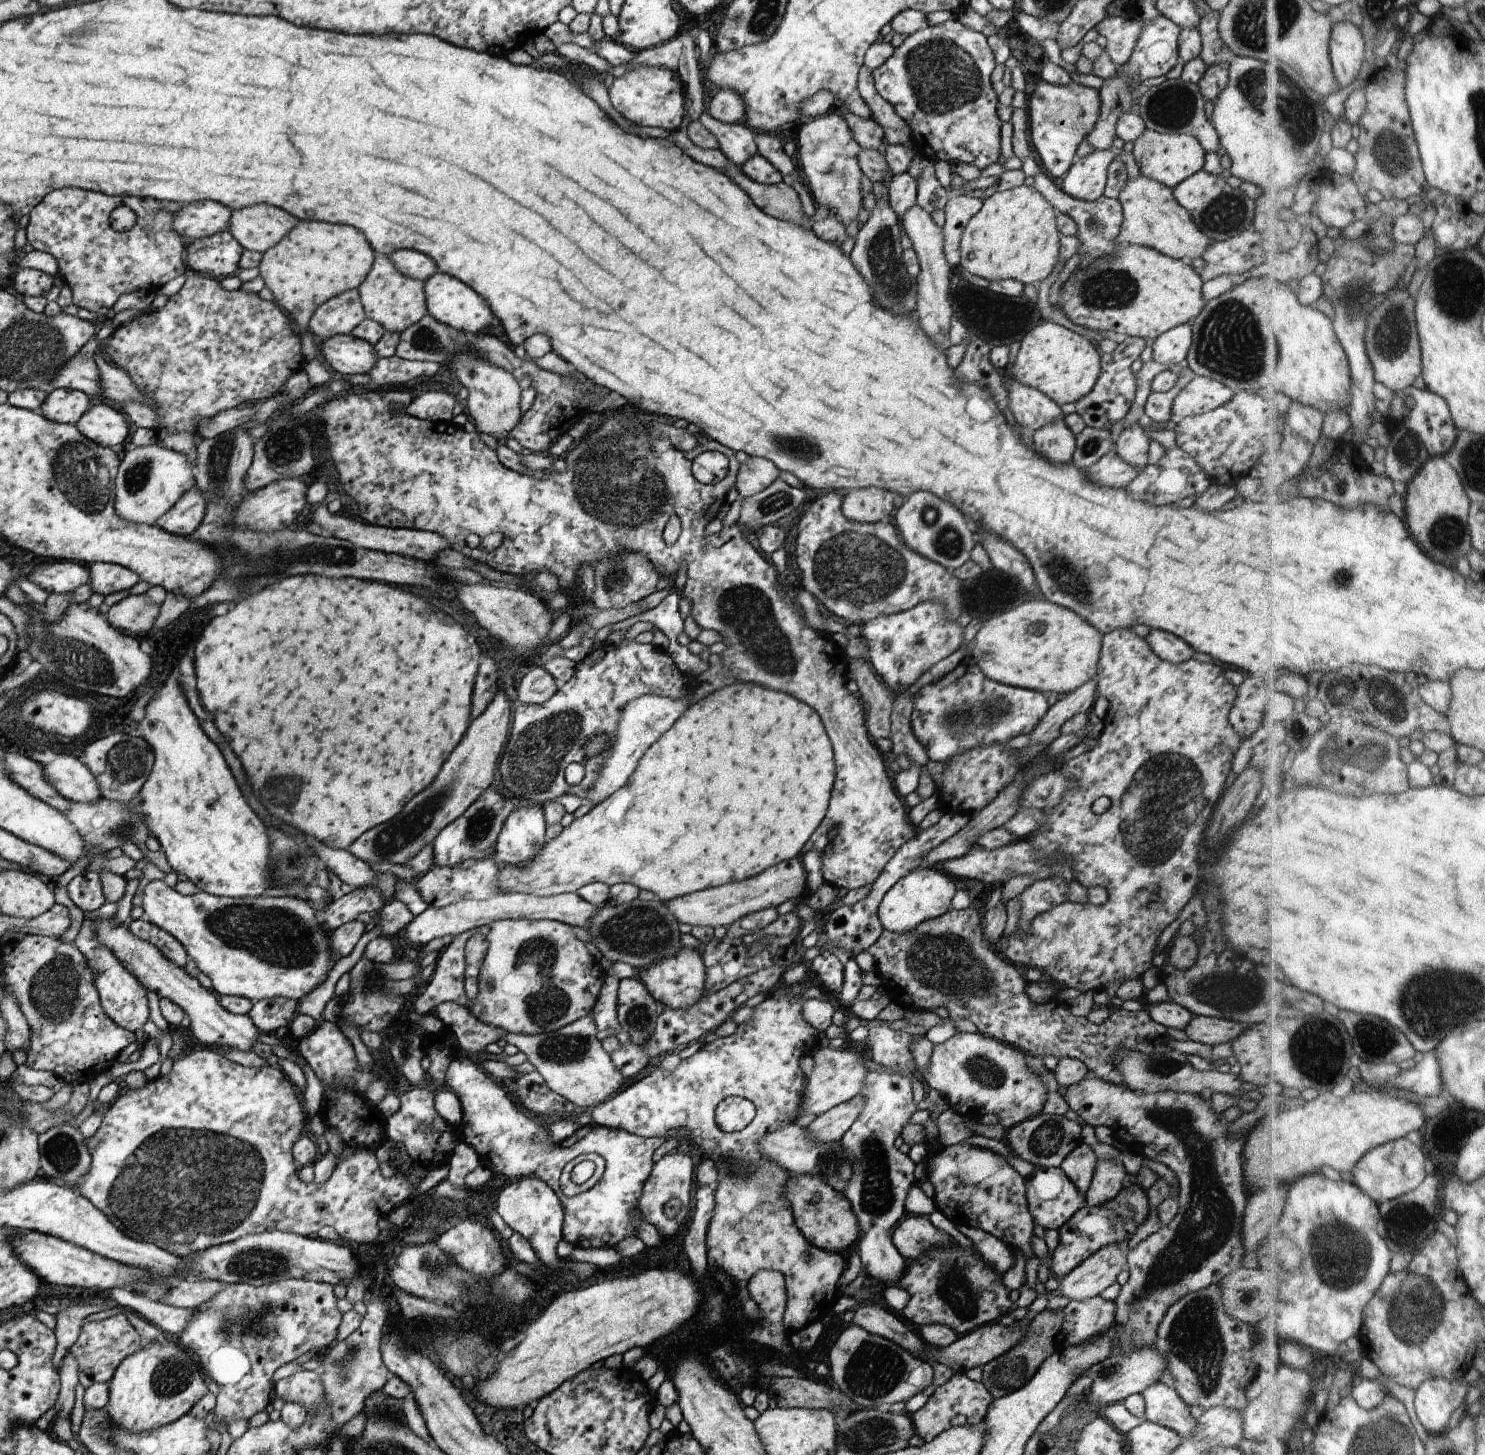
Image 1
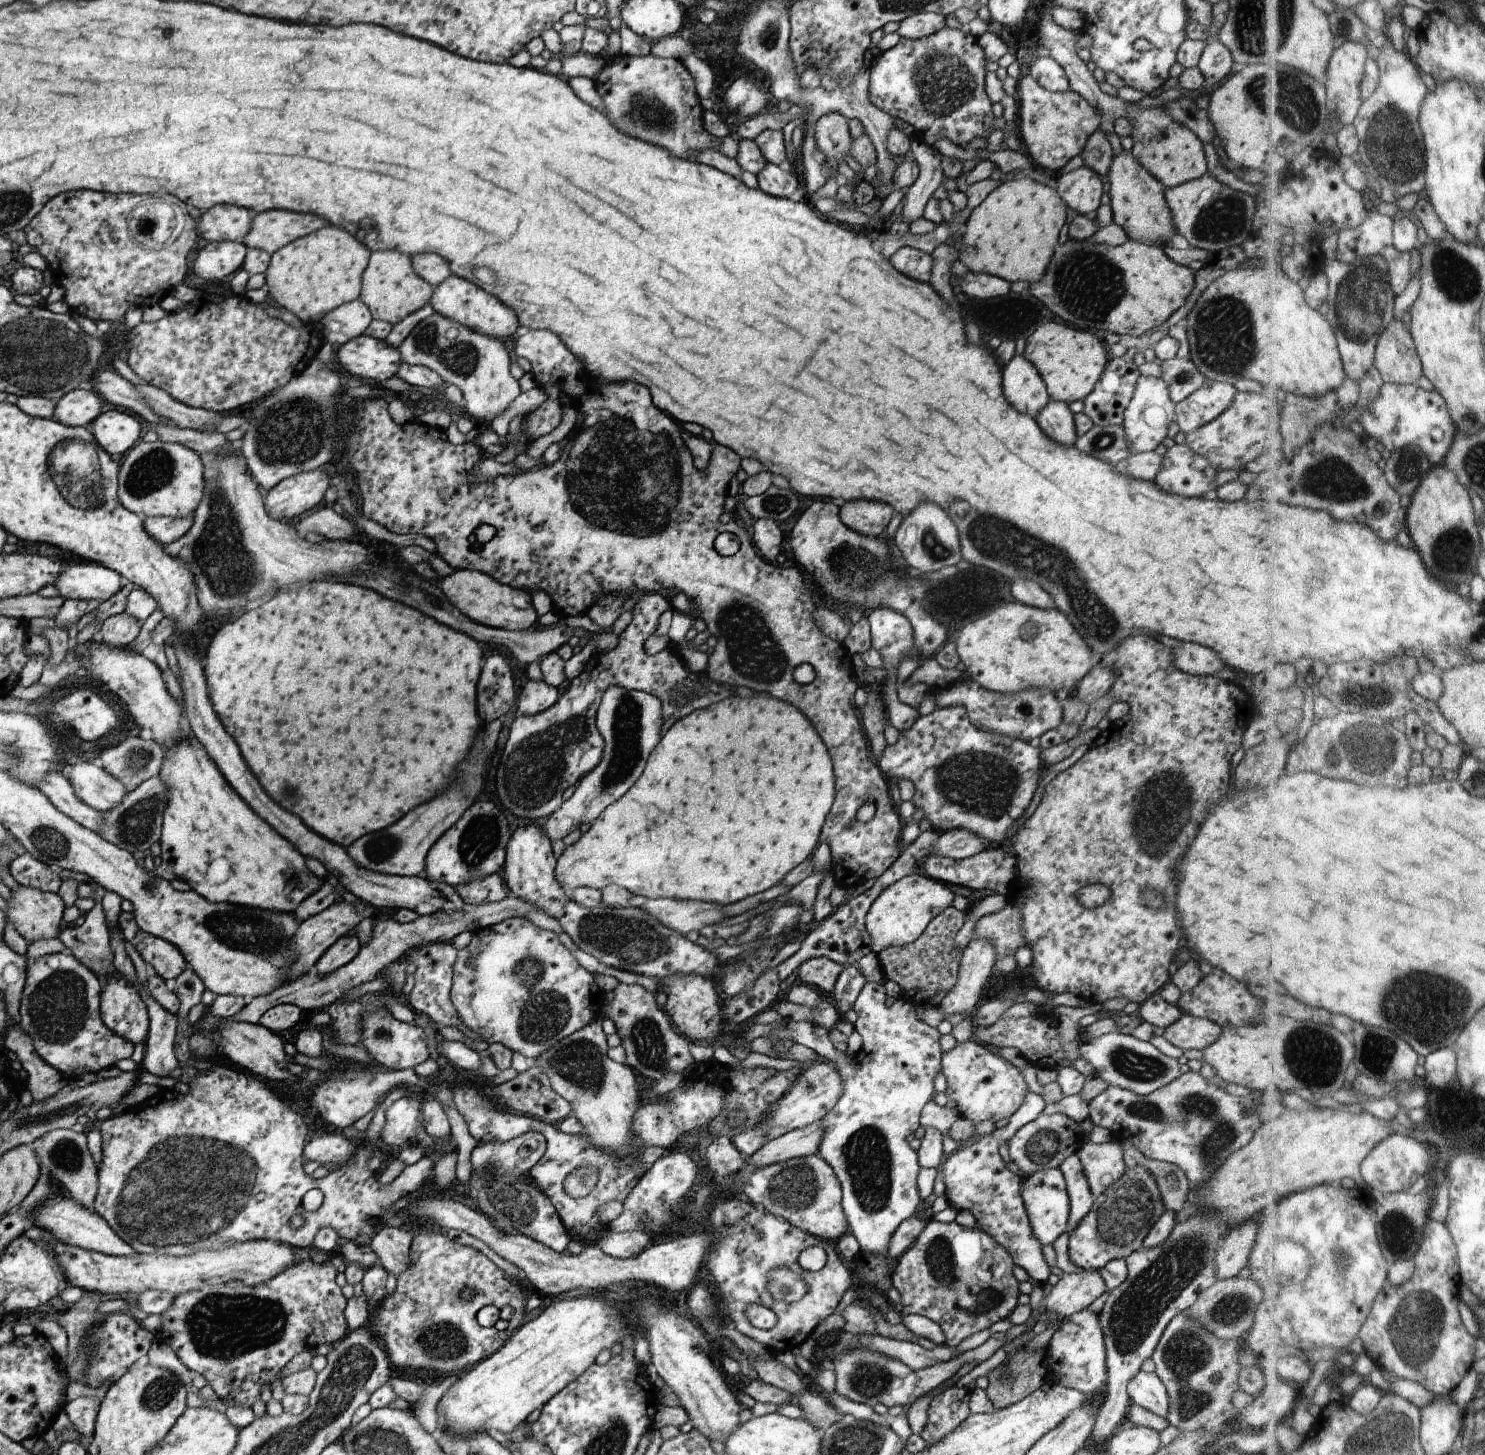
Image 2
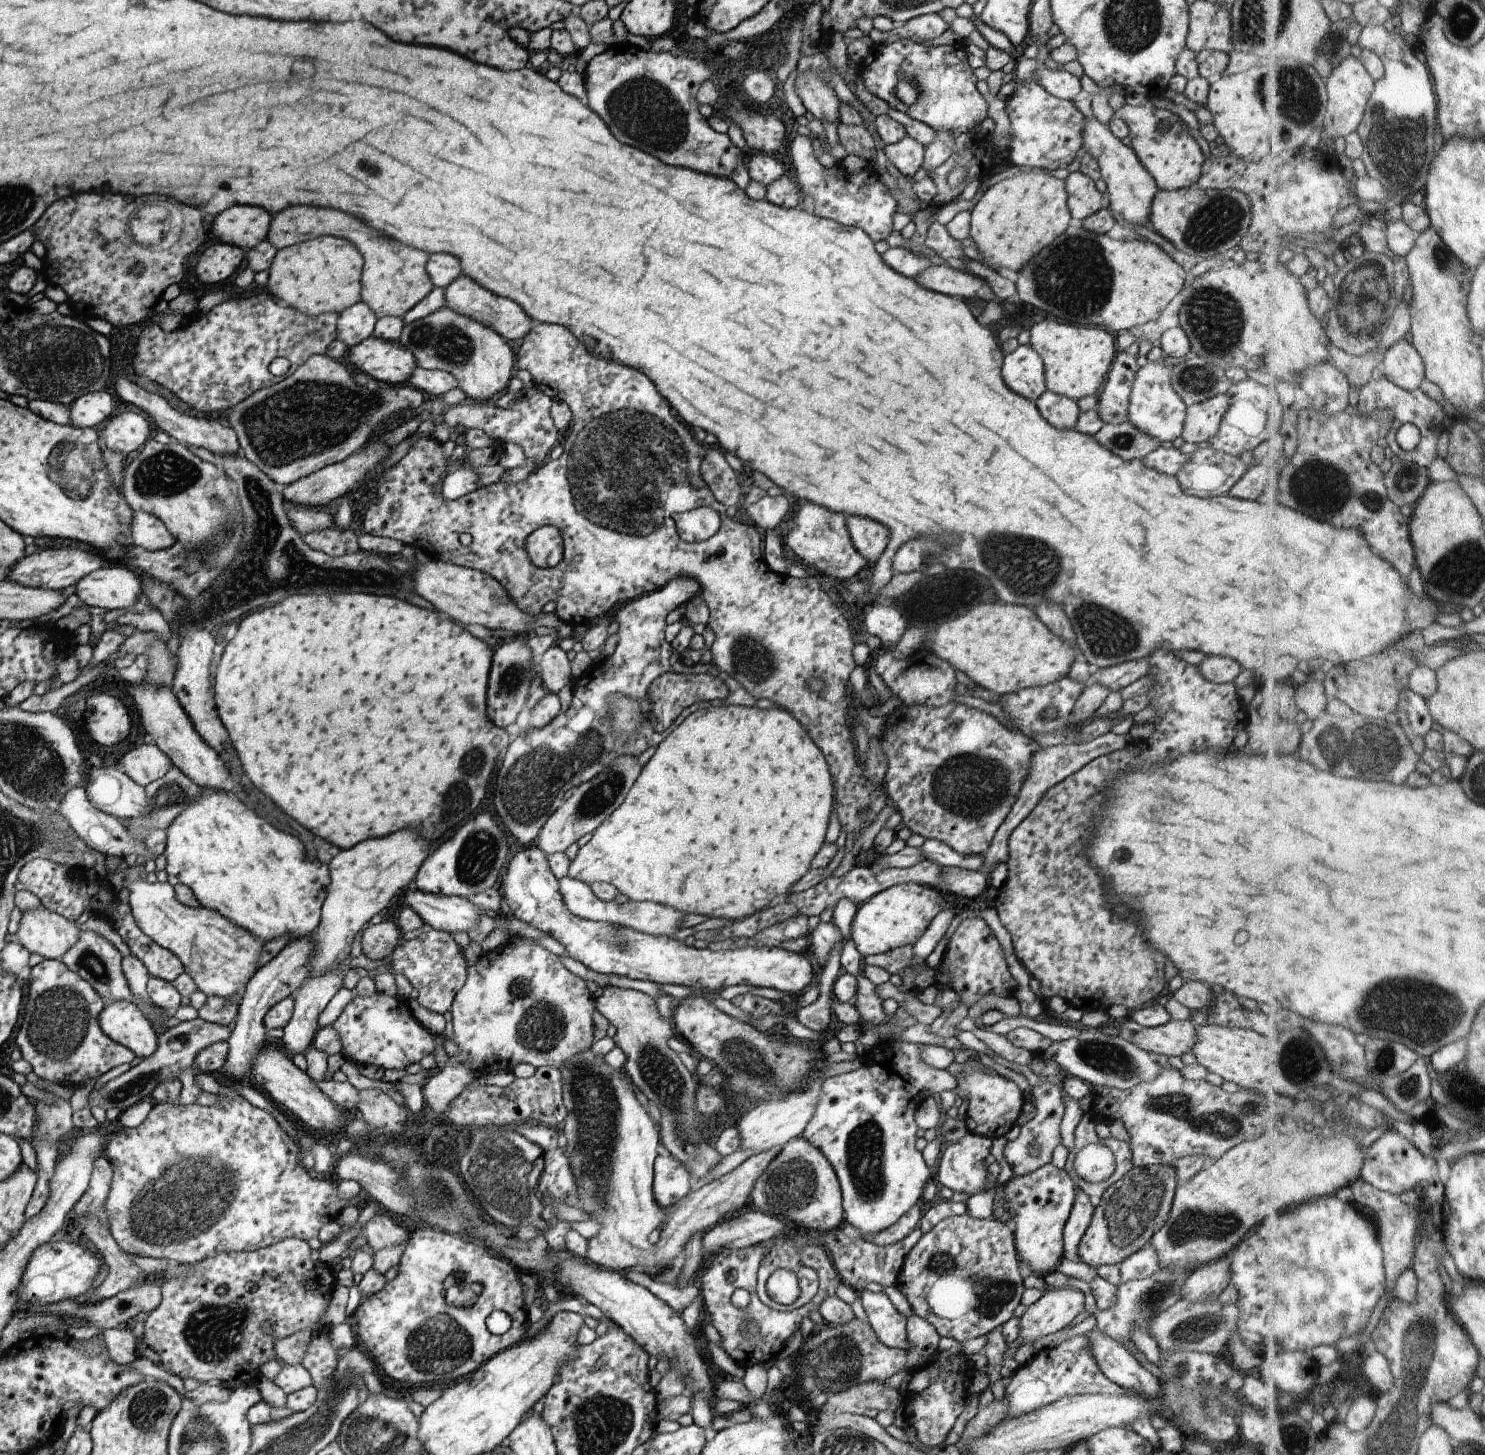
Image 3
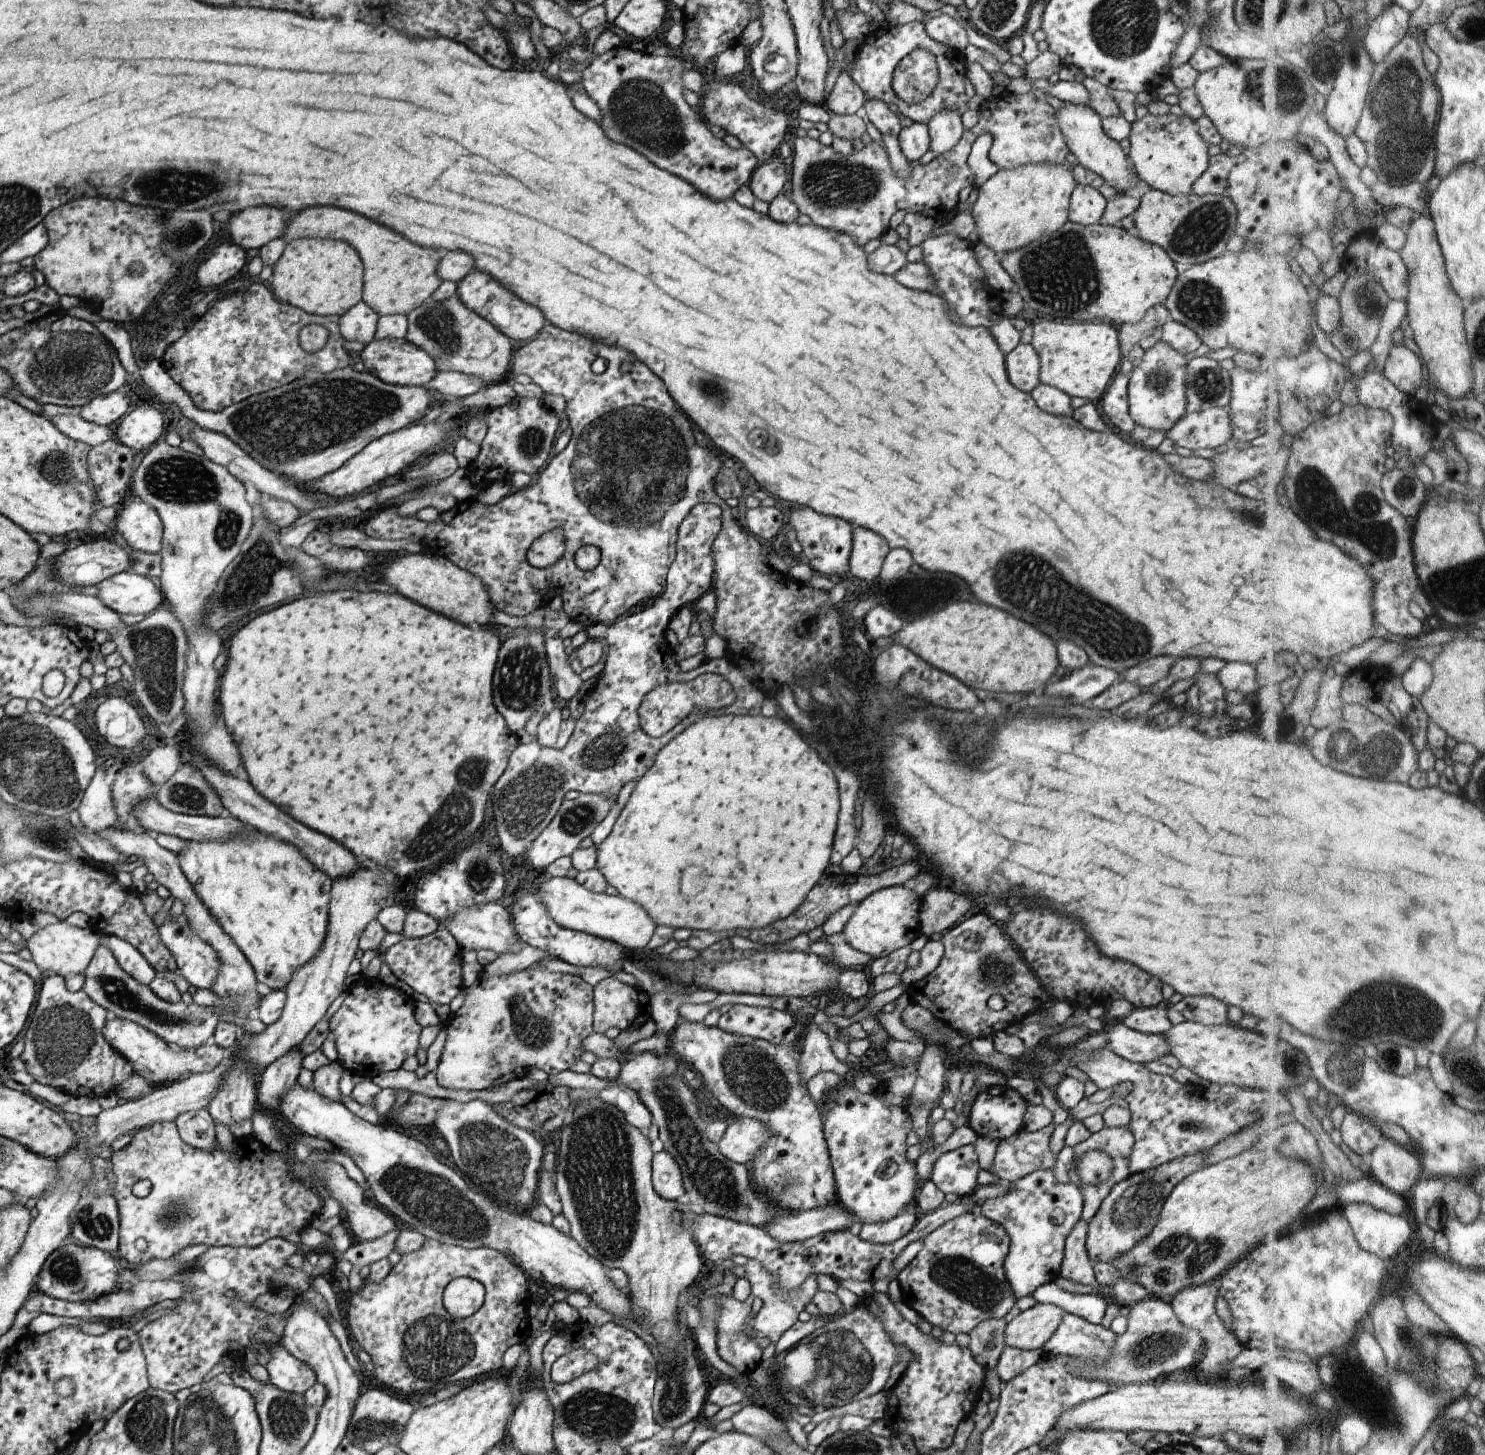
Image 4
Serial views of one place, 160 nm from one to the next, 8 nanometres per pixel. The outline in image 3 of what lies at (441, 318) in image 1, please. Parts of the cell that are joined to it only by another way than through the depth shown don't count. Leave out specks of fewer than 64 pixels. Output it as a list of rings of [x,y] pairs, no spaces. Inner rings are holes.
[[[458,276],[456,280],[452,282],[445,292],[445,306],[456,310],[463,316],[472,318],[479,324],[484,324],[487,328],[492,328],[499,336],[502,336],[504,340],[518,340],[528,335],[532,328],[533,321],[524,314],[524,310],[514,304],[512,300],[506,300],[506,298],[500,298],[496,296],[494,292],[486,290],[484,286],[480,286],[476,280],[470,280],[468,276]]]

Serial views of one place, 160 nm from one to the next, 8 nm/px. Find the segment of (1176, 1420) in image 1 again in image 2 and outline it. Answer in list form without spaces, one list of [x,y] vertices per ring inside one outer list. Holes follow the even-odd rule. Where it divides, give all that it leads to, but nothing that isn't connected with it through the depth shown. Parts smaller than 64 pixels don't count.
[[[1140,1370],[1130,1380],[1127,1391],[1131,1404],[1136,1404],[1148,1412],[1162,1416],[1162,1418],[1168,1417],[1168,1412],[1170,1412],[1168,1394],[1155,1373],[1151,1374]]]

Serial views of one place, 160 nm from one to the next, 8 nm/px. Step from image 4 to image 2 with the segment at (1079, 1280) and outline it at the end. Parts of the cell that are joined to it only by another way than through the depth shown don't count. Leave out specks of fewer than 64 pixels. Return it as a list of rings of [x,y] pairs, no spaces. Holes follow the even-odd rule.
[[[1076,1153],[1068,1156],[1059,1170],[1063,1173],[1070,1200],[1070,1217],[1065,1231],[1070,1234],[1080,1226],[1082,1218],[1088,1215],[1094,1205],[1095,1197],[1090,1191],[1082,1162]]]

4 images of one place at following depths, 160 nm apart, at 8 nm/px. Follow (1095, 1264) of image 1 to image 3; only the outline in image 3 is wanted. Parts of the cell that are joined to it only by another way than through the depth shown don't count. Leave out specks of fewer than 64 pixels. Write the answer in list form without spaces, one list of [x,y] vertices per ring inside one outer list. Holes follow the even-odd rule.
[[[1050,1287],[1020,1318],[1022,1344],[1018,1348],[1068,1327],[1084,1303],[1084,1294],[1075,1287]]]

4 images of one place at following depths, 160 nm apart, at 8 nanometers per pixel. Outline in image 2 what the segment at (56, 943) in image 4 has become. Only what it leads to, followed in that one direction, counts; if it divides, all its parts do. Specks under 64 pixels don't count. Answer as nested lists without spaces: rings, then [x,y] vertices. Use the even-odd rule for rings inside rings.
[[[18,885],[5,901],[8,904],[7,922],[12,923],[28,945],[37,940],[59,938],[66,911],[59,894]]]

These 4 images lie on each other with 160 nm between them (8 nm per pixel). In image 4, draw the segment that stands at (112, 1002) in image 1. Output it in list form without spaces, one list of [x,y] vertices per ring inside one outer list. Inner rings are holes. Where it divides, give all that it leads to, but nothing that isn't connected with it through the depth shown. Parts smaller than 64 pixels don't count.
[[[109,1016],[105,1036],[112,1049],[122,1053],[135,1066],[136,1074],[155,1087],[180,1082],[191,1074],[211,1072],[226,1059],[226,1050],[213,1041],[194,1049],[172,1047],[155,1033],[148,1032],[146,1028],[122,1018]]]

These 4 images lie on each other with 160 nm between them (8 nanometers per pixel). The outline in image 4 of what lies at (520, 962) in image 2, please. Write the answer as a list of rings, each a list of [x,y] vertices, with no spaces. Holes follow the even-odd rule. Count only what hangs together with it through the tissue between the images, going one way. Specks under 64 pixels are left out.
[[[534,963],[528,966],[526,970],[520,970],[520,972],[515,974],[502,974],[498,978],[484,978],[481,976],[472,986],[464,988],[462,993],[464,994],[464,1004],[456,1013],[452,1014],[450,1021],[446,1024],[446,1044],[436,1072],[439,1085],[447,1089],[465,1089],[469,1091],[491,1089],[496,1086],[502,1086],[502,1084],[512,1080],[524,1078],[527,1076],[528,1070],[534,1068],[543,1069],[544,1072],[549,1074],[557,1074],[564,1070],[569,1070],[572,1064],[580,1061],[580,1057],[584,1052],[582,1042],[593,1031],[593,1013],[595,1010],[593,987],[578,976],[560,974],[560,972],[548,972],[546,968],[542,968],[538,963]]]

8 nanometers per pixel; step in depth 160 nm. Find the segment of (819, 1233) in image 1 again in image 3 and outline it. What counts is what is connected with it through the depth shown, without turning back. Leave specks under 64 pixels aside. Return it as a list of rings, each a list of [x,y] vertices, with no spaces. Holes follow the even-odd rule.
[[[803,1135],[790,1140],[778,1156],[772,1158],[766,1170],[758,1176],[749,1201],[759,1212],[817,1232],[839,1228],[843,1220],[841,1189],[834,1168],[820,1148],[805,1140]]]

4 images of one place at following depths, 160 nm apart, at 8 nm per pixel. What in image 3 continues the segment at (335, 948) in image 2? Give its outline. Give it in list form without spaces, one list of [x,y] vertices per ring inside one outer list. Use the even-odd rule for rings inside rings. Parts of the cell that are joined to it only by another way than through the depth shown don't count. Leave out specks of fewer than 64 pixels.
[[[359,954],[348,956],[348,960],[344,960],[340,967],[332,968],[332,972],[326,972],[324,976],[309,978],[301,989],[295,993],[295,1006],[292,1018],[290,1018],[290,1022],[284,1026],[284,1034],[281,1038],[282,1050],[286,1053],[288,1058],[293,1058],[297,1054],[304,1054],[304,1052],[310,1048],[310,1045],[313,1044],[316,1032],[319,1030],[318,1018],[322,1010],[326,1008],[332,1001],[332,998],[336,996],[336,992],[343,986],[340,970],[355,969],[357,967],[363,967],[368,971],[372,968],[372,965],[368,958],[361,957]]]

